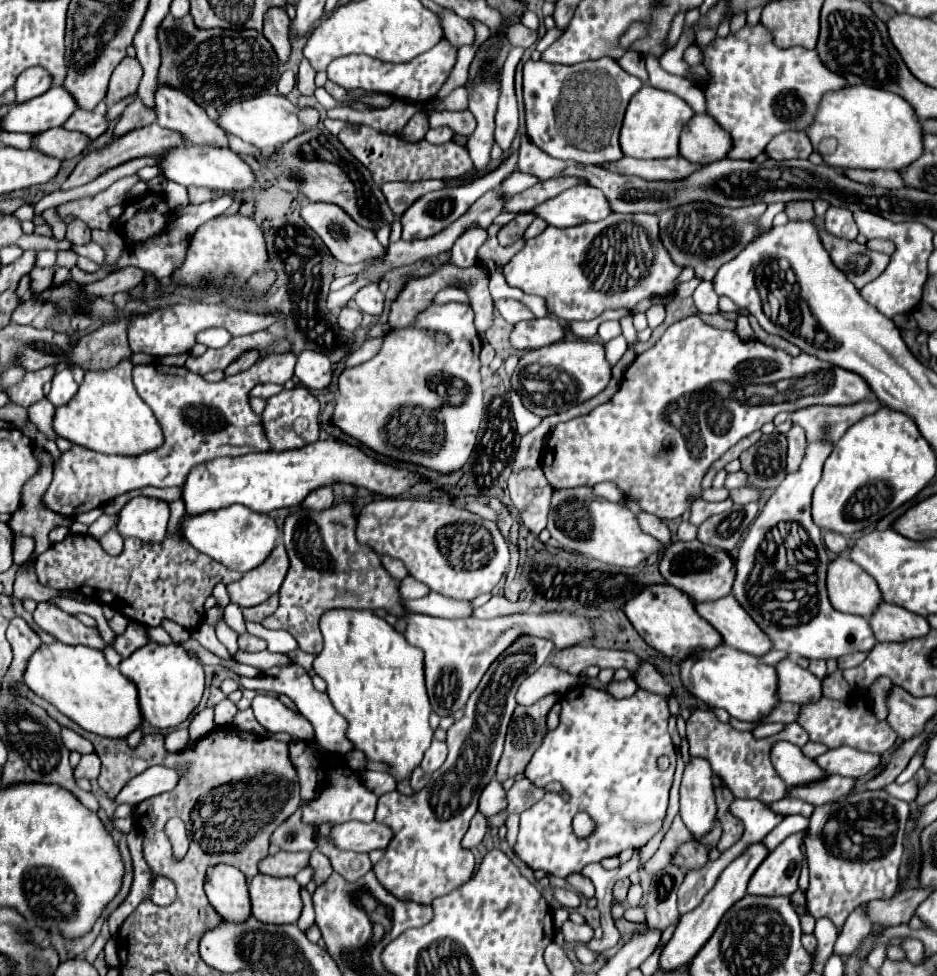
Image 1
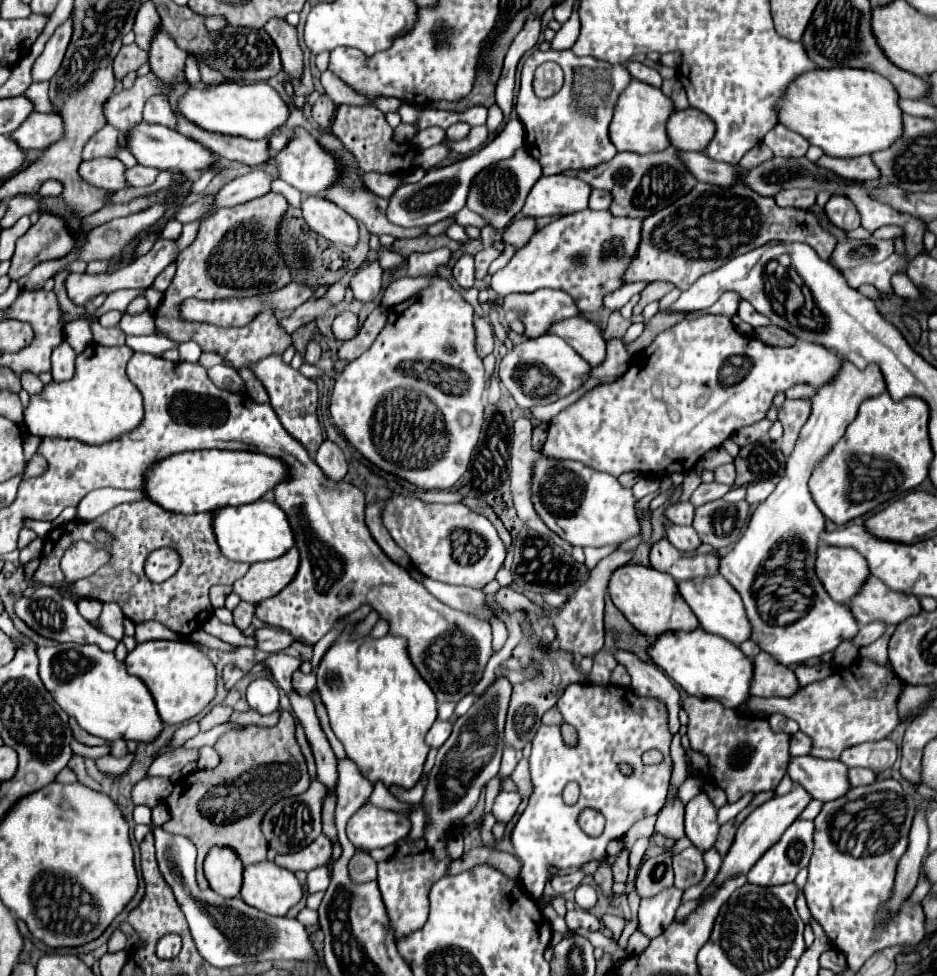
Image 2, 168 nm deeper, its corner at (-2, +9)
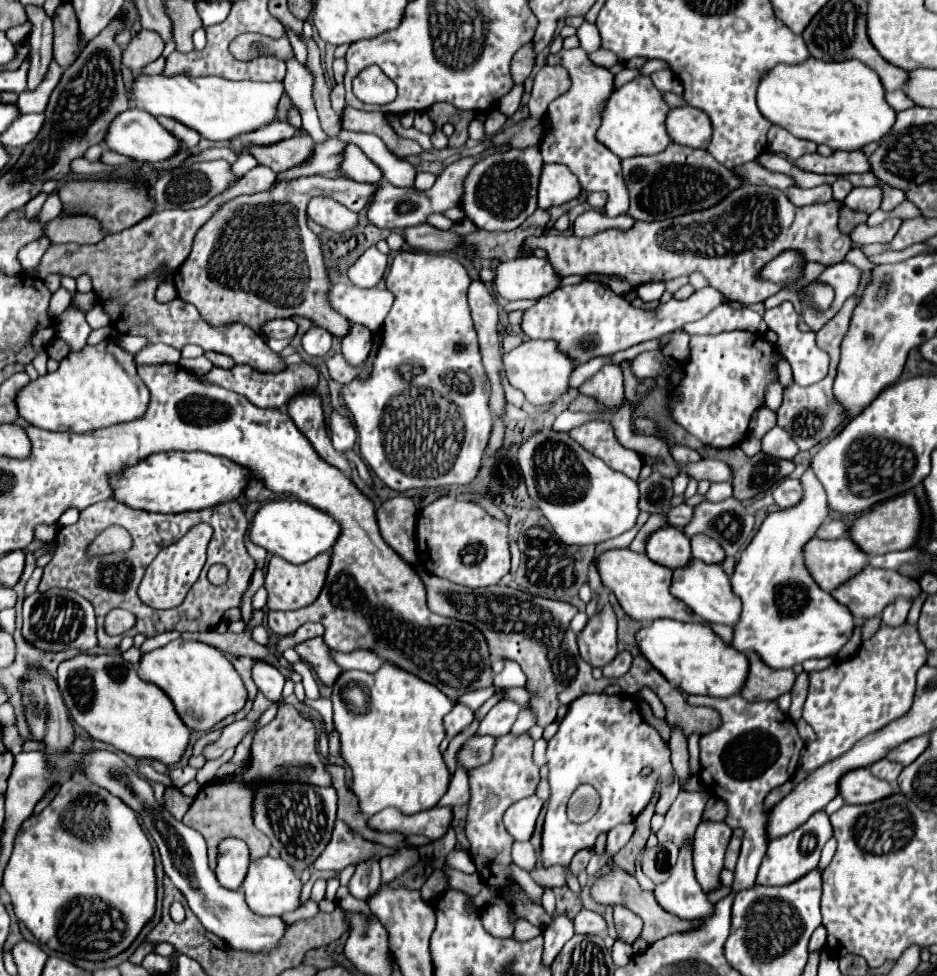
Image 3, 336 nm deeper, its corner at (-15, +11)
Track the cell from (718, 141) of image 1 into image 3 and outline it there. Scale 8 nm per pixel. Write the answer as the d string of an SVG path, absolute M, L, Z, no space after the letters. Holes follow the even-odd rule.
M684 105L672 109L666 119L666 129L674 143L706 149L712 141L712 121L702 109Z

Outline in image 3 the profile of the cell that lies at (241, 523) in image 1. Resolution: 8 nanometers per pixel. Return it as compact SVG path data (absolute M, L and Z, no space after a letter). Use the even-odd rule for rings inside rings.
M296 499L264 503L254 513L250 527L248 527L248 537L254 545L260 545L268 553L278 555L296 565L310 561L312 557L316 557L322 551L330 551L338 533L340 533L340 527L336 525L336 521L330 515L322 513L320 509L314 509L308 503L296 501Z

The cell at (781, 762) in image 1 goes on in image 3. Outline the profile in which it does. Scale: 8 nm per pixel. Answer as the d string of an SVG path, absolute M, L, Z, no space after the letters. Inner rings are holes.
M858 767L840 777L838 793L846 803L862 805L868 801L878 801L880 797L888 797L888 793L894 793L894 787L872 777L868 767Z

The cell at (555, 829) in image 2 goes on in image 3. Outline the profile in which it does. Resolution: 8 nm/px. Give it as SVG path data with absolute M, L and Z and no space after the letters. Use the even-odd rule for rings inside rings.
M584 693L574 699L558 727L558 733L548 741L546 759L550 771L550 799L542 827L540 849L540 861L544 869L552 865L568 867L578 851L594 847L600 833L608 833L612 827L622 823L632 823L650 805L658 785L668 789L674 783L668 743L652 725L642 719L636 699L624 693ZM642 767L650 767L652 773L642 777ZM582 783L592 785L602 803L590 821L578 825L570 823L566 805L574 789Z

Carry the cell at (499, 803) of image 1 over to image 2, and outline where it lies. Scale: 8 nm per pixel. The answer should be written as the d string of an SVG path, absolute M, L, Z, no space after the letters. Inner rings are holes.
M499 791L497 799L495 799L495 805L493 805L493 815L499 823L507 825L513 815L517 813L517 807L521 803L521 797L519 793L509 793L509 791Z

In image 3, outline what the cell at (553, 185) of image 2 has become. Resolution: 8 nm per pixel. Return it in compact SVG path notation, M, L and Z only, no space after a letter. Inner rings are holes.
M544 165L540 175L538 201L540 209L560 207L578 199L582 193L582 185L578 177L566 165Z

